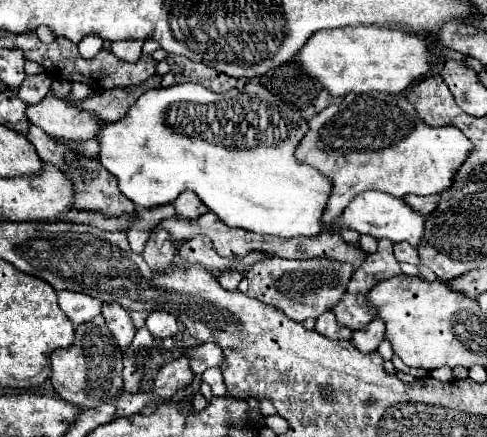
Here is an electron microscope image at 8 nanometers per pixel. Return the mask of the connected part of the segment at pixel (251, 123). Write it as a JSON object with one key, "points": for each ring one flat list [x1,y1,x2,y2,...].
{"points":[[292,59,290,63,286,65,280,65,278,67,278,73,284,73,284,81,282,85,278,87,278,91,272,91,268,89,262,81,258,79,252,79,252,81,246,81,246,83,240,83,238,87,230,89,230,91,224,91,224,93,214,93,212,89,204,87,204,85,198,85,198,83,182,83,182,85,172,85,172,87,160,87,160,89,150,89,148,93,140,95,140,99,134,103,134,107,130,107,130,111,126,113,126,117,122,117,120,121,116,123,106,123,102,125,100,133,98,133,98,141,100,141,100,163,118,179,118,189,138,207,138,209,154,209,154,207,160,207,160,205,166,205,166,203,172,203,182,191,188,191,192,189,198,199,214,213,218,215,218,219,222,223,226,223,228,227,240,227,240,229,246,229,246,231,252,231,252,233,258,233,258,235,274,235,274,237,280,237,280,239,292,239,292,237,316,237,320,233,338,233,338,229,354,229,358,231,360,235,372,235,374,239,390,239,392,243,400,243,400,241,408,241,412,247,418,247,420,241,422,241,422,235,424,235,424,223,426,223,426,217,420,215,418,211,410,209,410,205,404,201,404,199,398,199,398,197,390,197,388,193,384,191,366,191,362,195,358,195,354,201,350,201,350,205,342,211,342,215,334,221,334,225,326,223,324,221,324,211,326,211,326,203,328,203,328,197,332,193,332,179,326,177,324,173,318,173,318,169,310,167,310,165,304,165,296,159,296,147,300,145,302,137,306,135,308,131,308,121,302,117,300,113,300,107,314,107,314,101,316,101,316,95,320,93,322,85,320,83,314,83,316,79,312,79,310,75,306,75,300,67,298,67,298,61]]}

